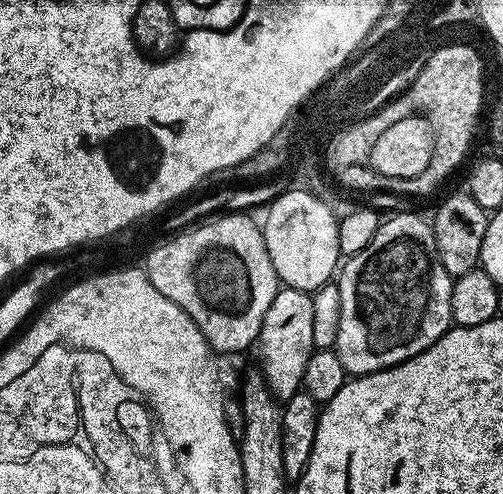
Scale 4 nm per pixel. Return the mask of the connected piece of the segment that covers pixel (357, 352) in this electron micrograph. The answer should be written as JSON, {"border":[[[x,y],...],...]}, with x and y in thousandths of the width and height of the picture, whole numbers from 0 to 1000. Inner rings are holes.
{"border":[[[831,435],[761,441],[748,480],[740,480],[716,512],[694,518],[678,534],[668,571],[676,593],[676,674],[668,709],[676,731],[684,731],[690,761],[738,759],[795,739],[857,702],[899,660],[899,561],[871,526],[861,457]]]}

